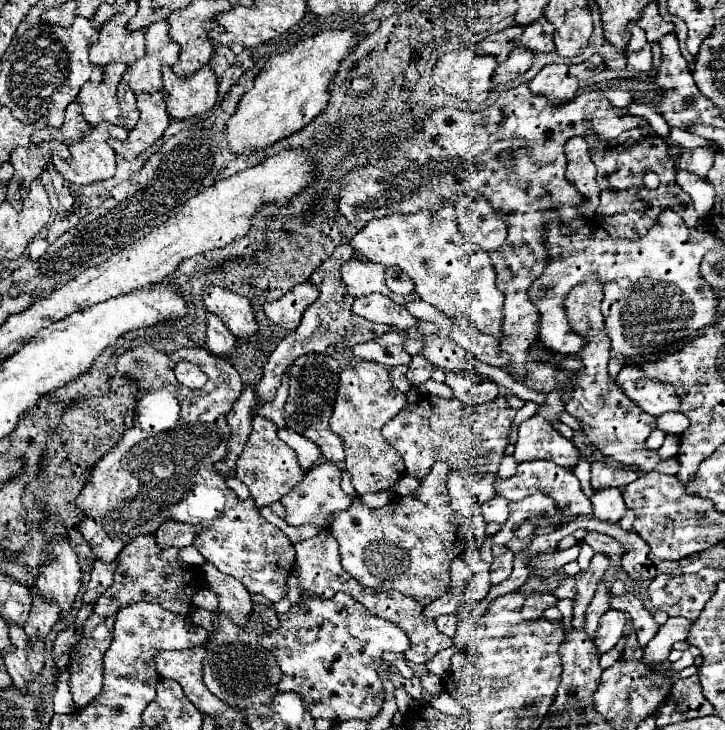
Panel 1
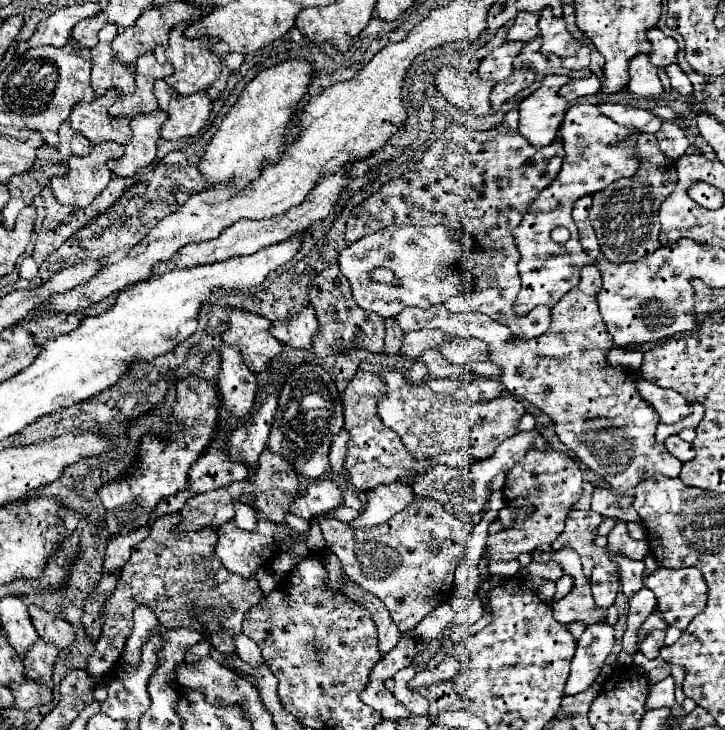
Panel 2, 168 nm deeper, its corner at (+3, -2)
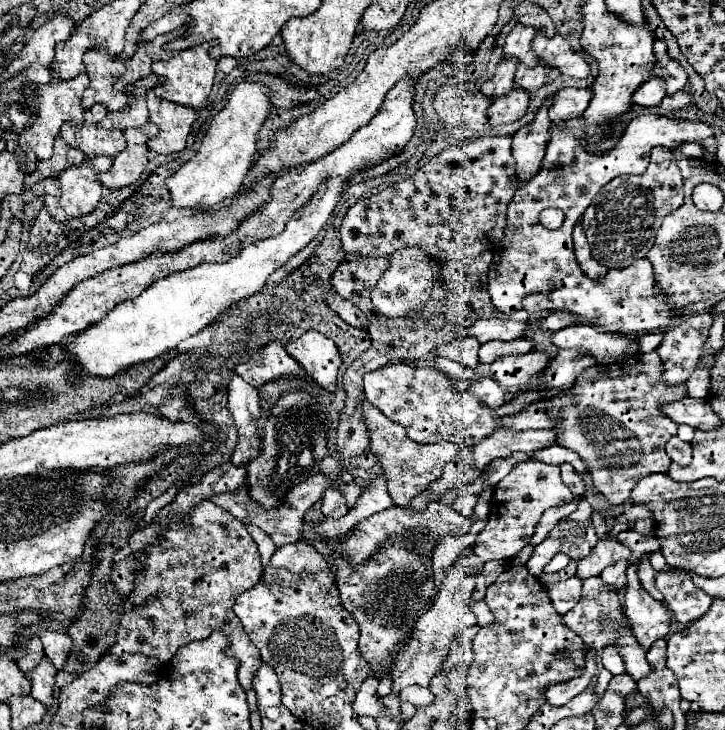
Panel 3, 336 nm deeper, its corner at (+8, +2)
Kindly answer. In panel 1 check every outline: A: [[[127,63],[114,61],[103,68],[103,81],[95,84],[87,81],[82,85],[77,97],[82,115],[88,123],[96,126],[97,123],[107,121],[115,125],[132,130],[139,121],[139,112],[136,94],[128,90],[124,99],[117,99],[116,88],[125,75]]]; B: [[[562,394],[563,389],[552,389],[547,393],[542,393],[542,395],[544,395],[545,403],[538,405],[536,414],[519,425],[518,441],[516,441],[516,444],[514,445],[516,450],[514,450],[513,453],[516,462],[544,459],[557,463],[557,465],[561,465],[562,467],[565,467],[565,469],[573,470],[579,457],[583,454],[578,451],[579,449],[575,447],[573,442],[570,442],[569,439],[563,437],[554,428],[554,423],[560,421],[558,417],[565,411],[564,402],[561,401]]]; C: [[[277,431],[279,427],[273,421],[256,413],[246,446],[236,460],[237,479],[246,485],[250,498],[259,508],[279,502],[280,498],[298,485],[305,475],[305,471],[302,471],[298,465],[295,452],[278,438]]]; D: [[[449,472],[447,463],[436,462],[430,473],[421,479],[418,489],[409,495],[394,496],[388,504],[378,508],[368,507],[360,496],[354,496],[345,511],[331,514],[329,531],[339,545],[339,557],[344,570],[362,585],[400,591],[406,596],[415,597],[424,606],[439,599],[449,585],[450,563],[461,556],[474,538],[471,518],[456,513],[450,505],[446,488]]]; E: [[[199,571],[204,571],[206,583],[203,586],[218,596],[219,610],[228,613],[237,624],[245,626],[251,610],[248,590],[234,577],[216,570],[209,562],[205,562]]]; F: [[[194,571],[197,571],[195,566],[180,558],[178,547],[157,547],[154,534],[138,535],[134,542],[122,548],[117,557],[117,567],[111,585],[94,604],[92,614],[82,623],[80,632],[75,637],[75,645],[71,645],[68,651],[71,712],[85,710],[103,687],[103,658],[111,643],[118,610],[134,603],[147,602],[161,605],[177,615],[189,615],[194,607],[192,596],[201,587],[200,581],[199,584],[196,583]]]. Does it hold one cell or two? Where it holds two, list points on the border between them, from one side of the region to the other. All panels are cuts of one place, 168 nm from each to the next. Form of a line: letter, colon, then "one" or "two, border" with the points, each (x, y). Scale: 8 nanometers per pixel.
A: one
B: one
C: one
D: one
E: one
F: one

